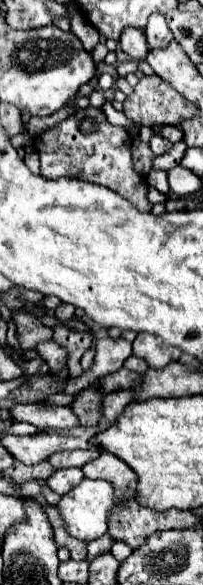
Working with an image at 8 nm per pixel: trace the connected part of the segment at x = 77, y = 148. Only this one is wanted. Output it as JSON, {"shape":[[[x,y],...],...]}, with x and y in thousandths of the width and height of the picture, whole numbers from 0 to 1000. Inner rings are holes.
{"shape":[[[384,185],[365,198],[325,202],[286,215],[227,222],[187,239],[177,239],[177,256],[197,263],[207,277],[207,301],[236,308],[335,301],[335,304],[394,304],[424,311],[502,315],[571,332],[601,332],[640,349],[660,349],[690,362],[739,362],[749,349],[719,338],[729,315],[690,297],[650,291],[650,263],[640,263],[640,229],[581,215],[552,215],[512,191],[483,185]],[[414,202],[473,205],[473,222],[463,226],[404,226],[394,209]]]}

